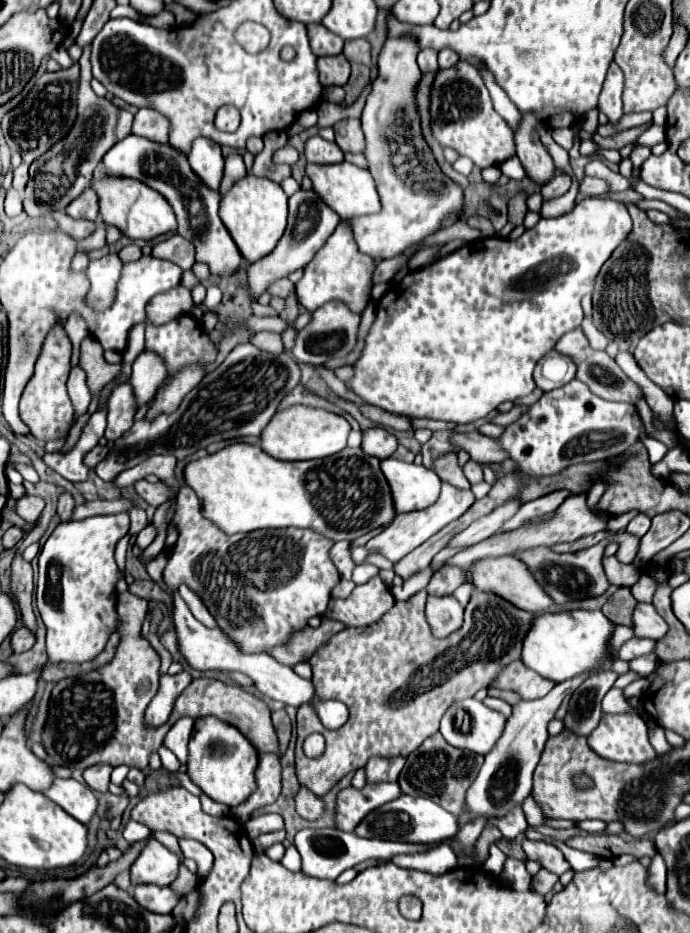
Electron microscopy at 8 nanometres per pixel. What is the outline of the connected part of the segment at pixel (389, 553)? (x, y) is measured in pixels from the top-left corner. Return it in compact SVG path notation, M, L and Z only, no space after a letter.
M443 483L441 487L441 497L437 499L435 505L423 509L423 511L411 511L411 513L401 513L393 519L393 523L383 529L377 537L369 539L365 549L367 551L379 551L383 557L387 557L391 563L401 561L407 553L411 553L415 547L419 547L421 543L425 543L431 535L435 535L437 531L441 531L445 525L449 525L451 521L459 519L471 505L475 503L475 497L471 491L461 491L457 487L451 487L449 483Z

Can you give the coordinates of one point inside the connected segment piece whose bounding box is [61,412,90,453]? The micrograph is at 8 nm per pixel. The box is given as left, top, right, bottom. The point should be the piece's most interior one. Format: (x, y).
(75, 432)

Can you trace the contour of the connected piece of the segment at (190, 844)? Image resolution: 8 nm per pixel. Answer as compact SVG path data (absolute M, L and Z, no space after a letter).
M181 839L181 841L179 841L179 847L181 847L181 853L183 853L187 859L193 859L193 861L197 863L197 867L199 867L197 875L199 875L199 879L203 879L203 877L209 873L211 865L213 865L213 853L211 853L203 843L191 841L191 839Z

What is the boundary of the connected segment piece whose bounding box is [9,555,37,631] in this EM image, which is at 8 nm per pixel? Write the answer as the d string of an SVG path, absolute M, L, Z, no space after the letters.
M17 555L13 559L9 587L11 587L11 597L19 605L23 625L27 629L35 631L37 619L35 619L35 613L33 613L33 569L31 569L31 563L21 559L21 555Z

